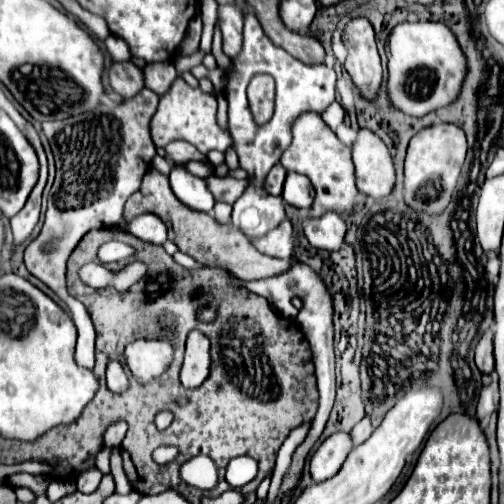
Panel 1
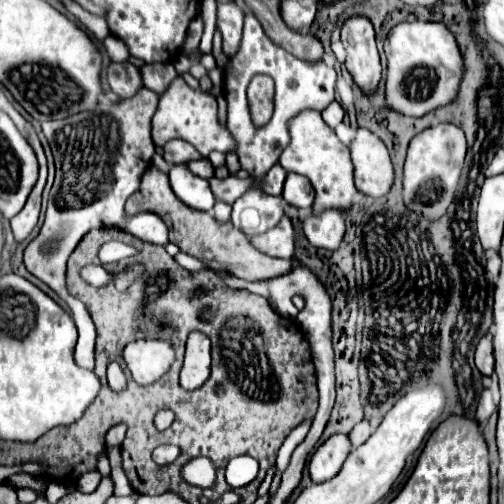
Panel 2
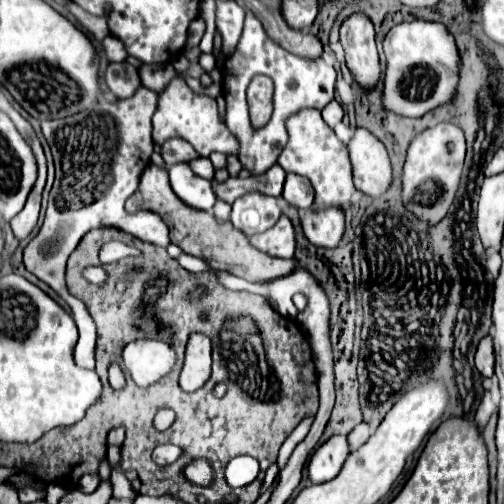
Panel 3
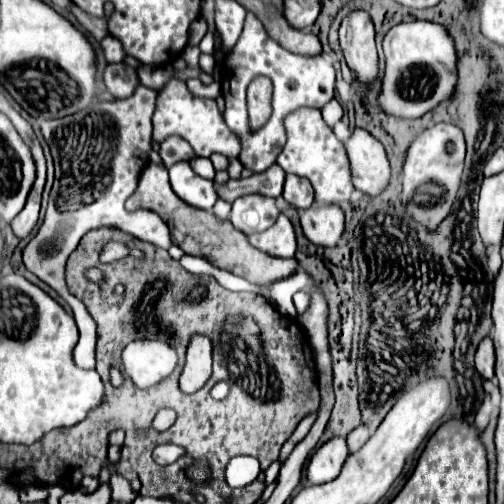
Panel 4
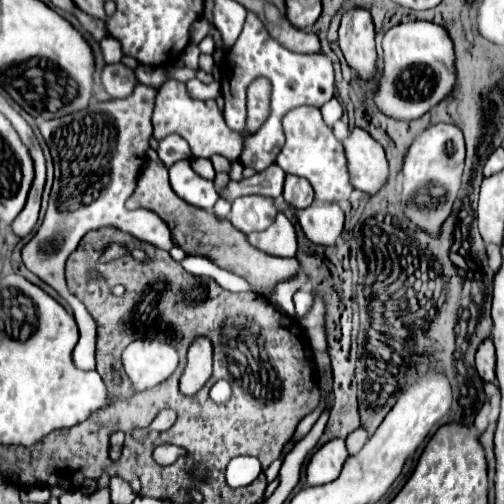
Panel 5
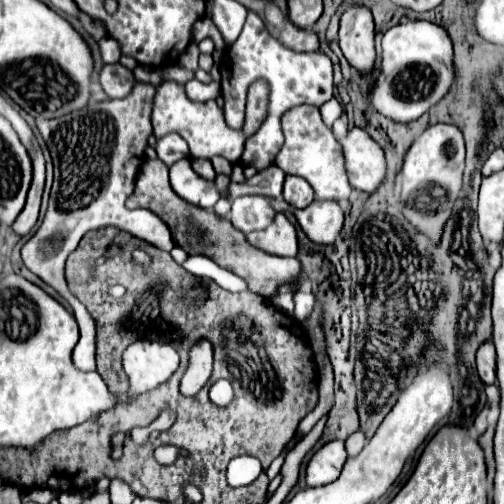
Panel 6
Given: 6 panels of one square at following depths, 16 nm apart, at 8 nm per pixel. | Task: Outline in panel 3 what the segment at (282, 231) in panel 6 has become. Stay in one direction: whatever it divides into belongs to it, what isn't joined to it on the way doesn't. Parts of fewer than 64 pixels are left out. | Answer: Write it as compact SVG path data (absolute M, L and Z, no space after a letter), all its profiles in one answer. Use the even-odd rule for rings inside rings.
M280 216L280 220L268 228L264 234L254 234L250 236L250 242L276 258L294 258L296 250L296 238L294 238L294 228L292 222L286 216Z

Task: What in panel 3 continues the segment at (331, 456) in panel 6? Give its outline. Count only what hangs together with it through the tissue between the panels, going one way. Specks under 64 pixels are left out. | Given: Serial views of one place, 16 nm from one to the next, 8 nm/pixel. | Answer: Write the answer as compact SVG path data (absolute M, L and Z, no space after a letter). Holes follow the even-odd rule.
M334 436L332 440L324 442L310 458L308 464L308 478L312 484L324 484L340 474L344 460L348 458L348 442L346 436Z

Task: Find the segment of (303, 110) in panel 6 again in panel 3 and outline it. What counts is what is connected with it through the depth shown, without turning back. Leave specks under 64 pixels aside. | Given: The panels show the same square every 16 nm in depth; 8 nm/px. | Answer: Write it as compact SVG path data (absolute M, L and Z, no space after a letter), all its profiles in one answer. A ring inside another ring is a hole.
M302 108L286 120L286 130L288 130L288 144L278 156L278 164L286 172L306 176L312 182L314 192L316 192L314 204L318 206L348 204L356 190L352 184L352 168L350 168L348 152L346 152L346 146L332 132L332 128L324 124L322 114L314 108Z

